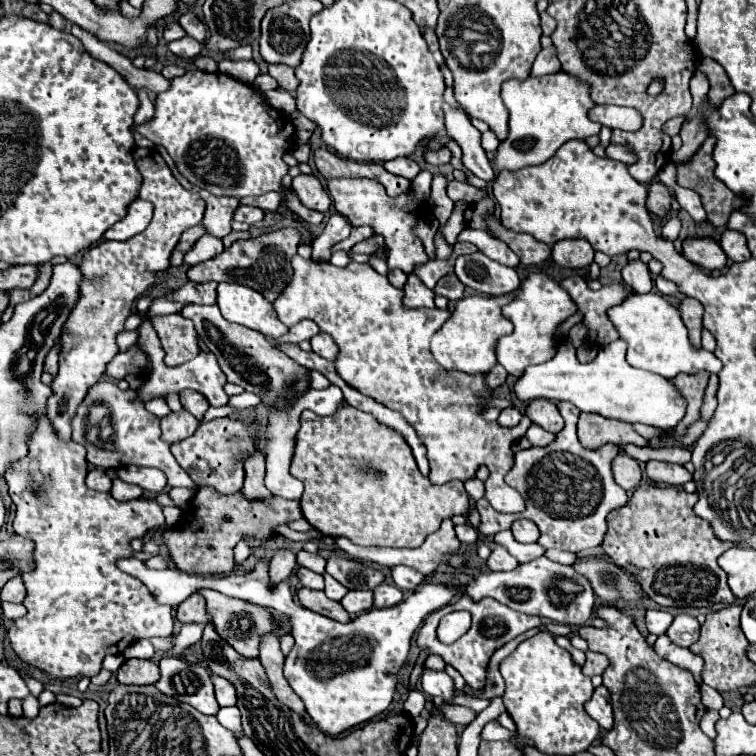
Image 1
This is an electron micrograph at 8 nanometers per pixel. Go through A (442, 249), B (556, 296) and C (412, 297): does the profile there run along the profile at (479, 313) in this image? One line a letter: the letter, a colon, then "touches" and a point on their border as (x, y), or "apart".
A: apart
B: touches (509, 321)
C: apart

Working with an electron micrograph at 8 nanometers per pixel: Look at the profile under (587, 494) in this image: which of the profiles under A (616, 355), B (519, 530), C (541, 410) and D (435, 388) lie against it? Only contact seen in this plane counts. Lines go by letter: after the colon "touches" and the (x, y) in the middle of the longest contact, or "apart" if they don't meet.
A: touches (571, 403)
B: touches (531, 521)
C: touches (563, 425)
D: touches (511, 487)

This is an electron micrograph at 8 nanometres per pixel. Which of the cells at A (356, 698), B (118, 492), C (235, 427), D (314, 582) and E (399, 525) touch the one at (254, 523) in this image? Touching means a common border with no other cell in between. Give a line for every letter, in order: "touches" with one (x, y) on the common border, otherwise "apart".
A: touches (199, 574)
B: apart
C: touches (219, 491)
D: apart
E: touches (301, 508)

